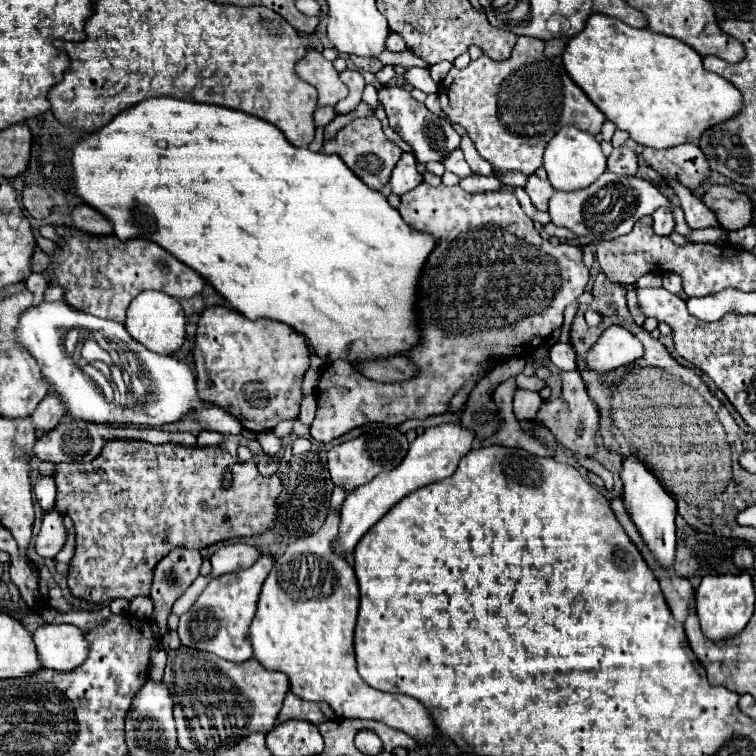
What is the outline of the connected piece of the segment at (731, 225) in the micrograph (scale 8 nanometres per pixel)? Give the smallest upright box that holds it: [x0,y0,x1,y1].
[704,186,752,230]

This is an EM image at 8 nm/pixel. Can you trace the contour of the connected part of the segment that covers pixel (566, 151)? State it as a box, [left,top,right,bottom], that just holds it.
[544,126,606,190]

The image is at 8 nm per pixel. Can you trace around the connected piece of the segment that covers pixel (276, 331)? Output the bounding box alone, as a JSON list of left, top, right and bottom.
[194,306,310,434]

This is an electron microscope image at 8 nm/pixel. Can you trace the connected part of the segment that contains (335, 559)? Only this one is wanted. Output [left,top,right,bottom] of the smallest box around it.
[250,512,442,746]

